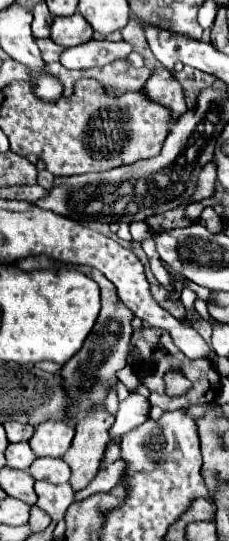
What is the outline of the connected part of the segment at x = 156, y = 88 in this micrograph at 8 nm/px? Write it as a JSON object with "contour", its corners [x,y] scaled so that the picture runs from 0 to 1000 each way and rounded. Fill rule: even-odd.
{"contour":[[[734,128],[664,131],[664,139],[655,139],[646,153],[629,157],[629,165],[638,165],[638,176],[664,187],[751,201],[760,224],[821,201],[812,190],[803,190],[803,165]]]}

